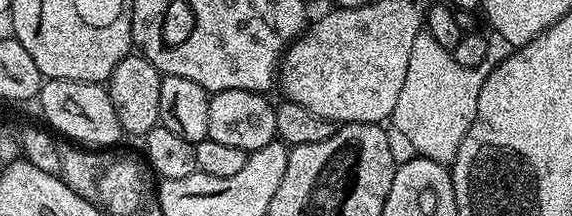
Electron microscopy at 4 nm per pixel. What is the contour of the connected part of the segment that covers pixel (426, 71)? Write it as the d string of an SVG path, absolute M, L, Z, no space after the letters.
M420 30L413 40L404 87L397 96L397 106L391 113L390 123L411 144L414 153L422 158L449 166L454 163L465 132L476 118L481 88L498 62L510 58L513 48L505 36L495 31L484 41L486 60L477 66L458 64L454 53L442 48L429 31Z

